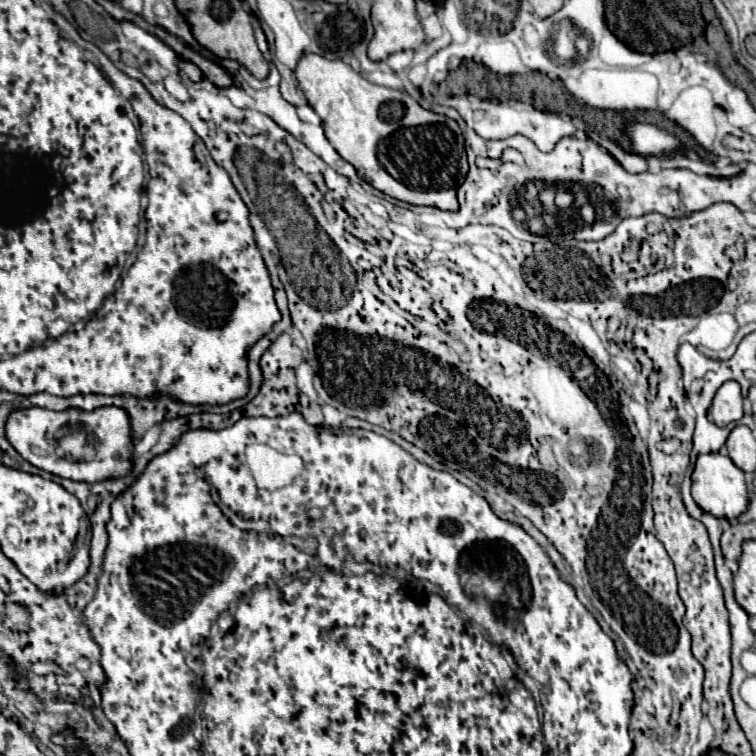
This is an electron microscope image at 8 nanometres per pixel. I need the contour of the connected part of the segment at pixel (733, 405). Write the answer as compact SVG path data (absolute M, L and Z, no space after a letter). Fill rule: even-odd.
M727 381L715 395L711 409L711 417L715 417L717 427L725 427L743 417L743 397L741 385L737 381Z

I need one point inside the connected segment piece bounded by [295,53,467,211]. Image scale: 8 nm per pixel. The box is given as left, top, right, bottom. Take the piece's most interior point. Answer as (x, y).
(411, 154)

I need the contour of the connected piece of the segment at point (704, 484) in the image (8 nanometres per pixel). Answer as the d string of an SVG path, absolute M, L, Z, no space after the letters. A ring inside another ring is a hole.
M721 453L699 455L691 479L693 479L693 489L691 489L693 499L697 501L697 505L703 511L707 511L715 517L725 517L725 519L737 519L741 513L747 511L749 493L747 493L745 473L741 473L741 469L737 469L737 465L733 465L733 461L729 461L729 457L725 457Z

